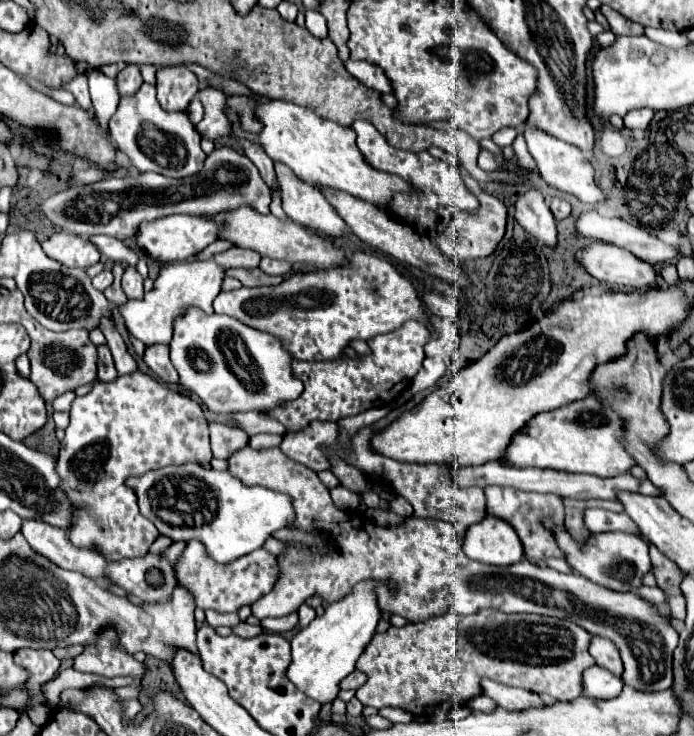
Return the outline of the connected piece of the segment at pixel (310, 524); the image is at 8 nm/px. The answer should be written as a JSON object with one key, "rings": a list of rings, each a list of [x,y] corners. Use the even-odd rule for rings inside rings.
{"rings":[[[246,446],[228,458],[228,466],[232,476],[248,486],[264,486],[294,496],[294,528],[322,532],[336,546],[336,552],[330,556],[314,556],[308,548],[288,542],[288,552],[280,556],[282,576],[274,592],[250,606],[252,616],[258,620],[296,612],[306,598],[316,594],[326,602],[336,602],[344,598],[358,580],[394,580],[398,592],[392,592],[388,586],[378,588],[380,608],[400,614],[410,622],[442,616],[446,612],[474,614],[480,608],[554,616],[586,628],[592,636],[614,640],[624,662],[624,684],[642,692],[658,692],[672,686],[672,654],[678,646],[678,632],[672,628],[668,614],[642,600],[642,596],[636,596],[636,592],[614,592],[578,574],[538,568],[528,560],[520,560],[506,568],[470,560],[462,552],[462,538],[456,534],[454,526],[442,520],[412,516],[400,526],[376,526],[360,512],[336,508],[330,490],[320,482],[318,474],[284,456],[280,448],[254,450]]]}

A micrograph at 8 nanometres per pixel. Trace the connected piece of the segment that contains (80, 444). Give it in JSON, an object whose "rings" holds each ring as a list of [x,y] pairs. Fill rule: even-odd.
{"rings":[[[136,370],[126,376],[118,376],[116,382],[94,382],[92,390],[76,398],[70,408],[70,426],[66,428],[66,436],[60,446],[58,458],[58,474],[62,478],[62,488],[70,496],[74,504],[82,508],[72,532],[70,540],[78,548],[98,546],[102,556],[108,560],[134,558],[130,554],[148,552],[150,544],[158,538],[158,530],[150,520],[146,520],[136,504],[136,494],[124,484],[130,476],[142,476],[150,470],[158,470],[170,464],[210,464],[210,438],[208,438],[208,422],[198,402],[190,396],[172,392],[170,388],[156,382],[152,376]]]}

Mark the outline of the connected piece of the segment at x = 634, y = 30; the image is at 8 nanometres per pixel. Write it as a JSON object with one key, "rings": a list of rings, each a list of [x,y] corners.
{"rings":[[[602,6],[600,10],[602,10],[602,14],[606,16],[606,20],[608,20],[608,24],[610,24],[610,30],[612,30],[616,36],[640,36],[640,34],[644,34],[644,28],[640,28],[640,24],[624,18],[622,14],[614,12],[612,8]]]}

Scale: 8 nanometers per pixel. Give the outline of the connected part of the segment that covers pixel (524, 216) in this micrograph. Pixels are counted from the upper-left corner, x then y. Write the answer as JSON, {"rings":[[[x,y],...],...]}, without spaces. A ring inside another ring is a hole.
{"rings":[[[530,190],[516,202],[516,222],[544,246],[554,248],[558,242],[556,220],[538,190]]]}

